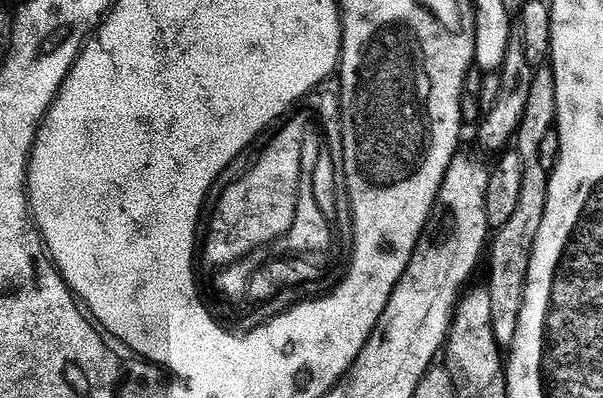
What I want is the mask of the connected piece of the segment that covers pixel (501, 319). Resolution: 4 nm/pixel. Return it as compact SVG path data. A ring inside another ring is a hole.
M536 67L534 73L529 102L523 115L523 124L517 133L517 150L521 154L523 163L521 202L517 206L517 214L513 214L513 218L509 218L506 226L498 229L497 236L499 238L495 242L495 254L491 266L491 285L489 285L491 325L495 328L495 337L500 346L510 346L515 340L519 315L523 309L523 291L527 288L531 251L535 245L537 230L541 230L541 222L545 218L549 172L541 168L539 151L545 136L556 127L557 86L555 85L555 73L551 71L550 67Z

